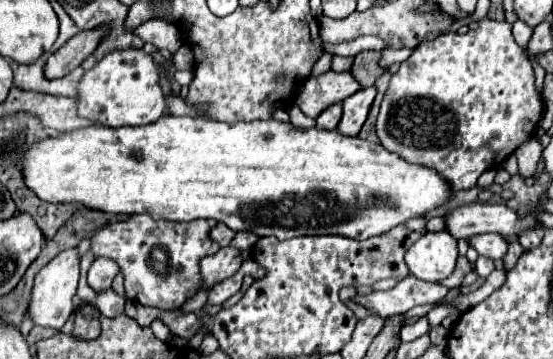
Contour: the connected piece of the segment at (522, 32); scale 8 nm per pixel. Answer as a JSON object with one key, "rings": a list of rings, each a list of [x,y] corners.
{"rings":[[[518,19],[512,26],[512,34],[516,43],[525,48],[533,34],[533,28]]]}

